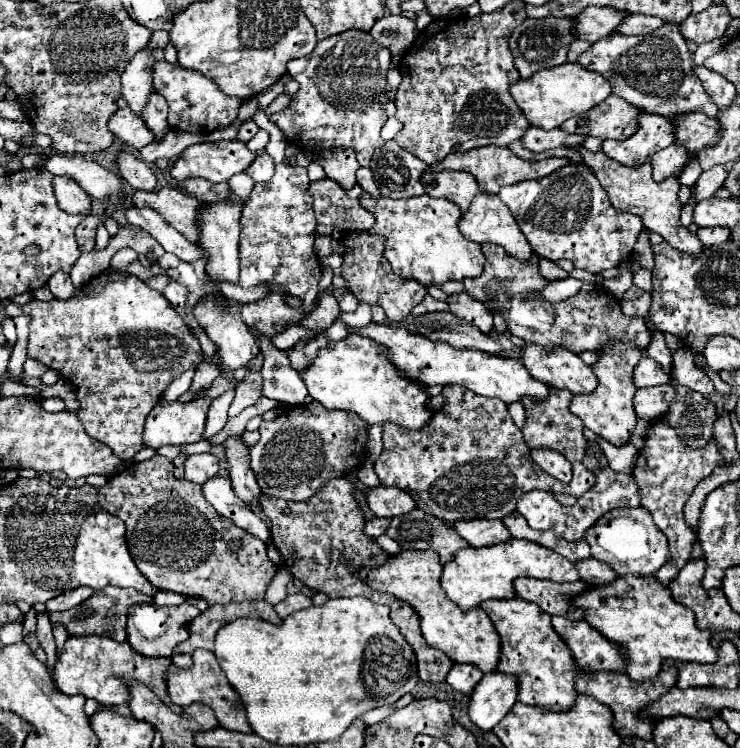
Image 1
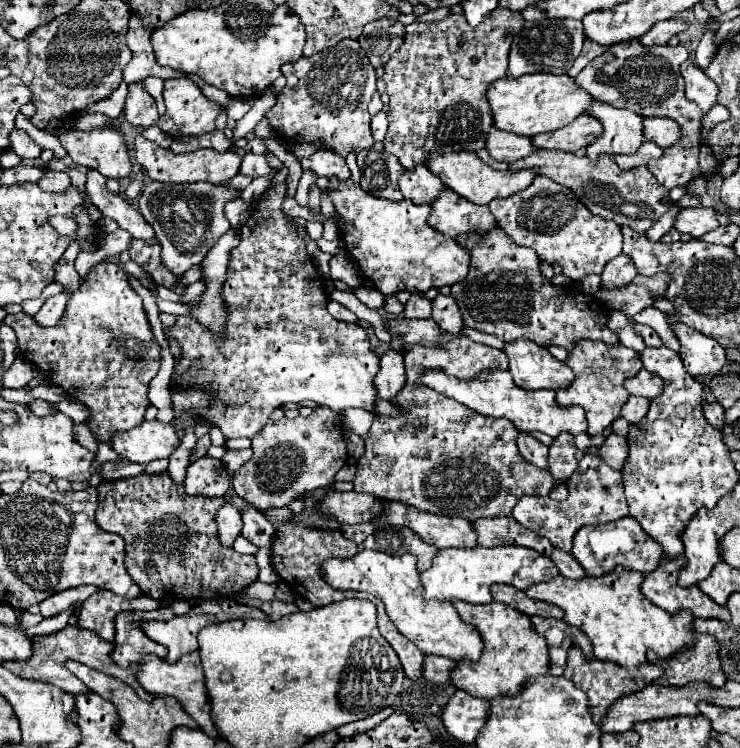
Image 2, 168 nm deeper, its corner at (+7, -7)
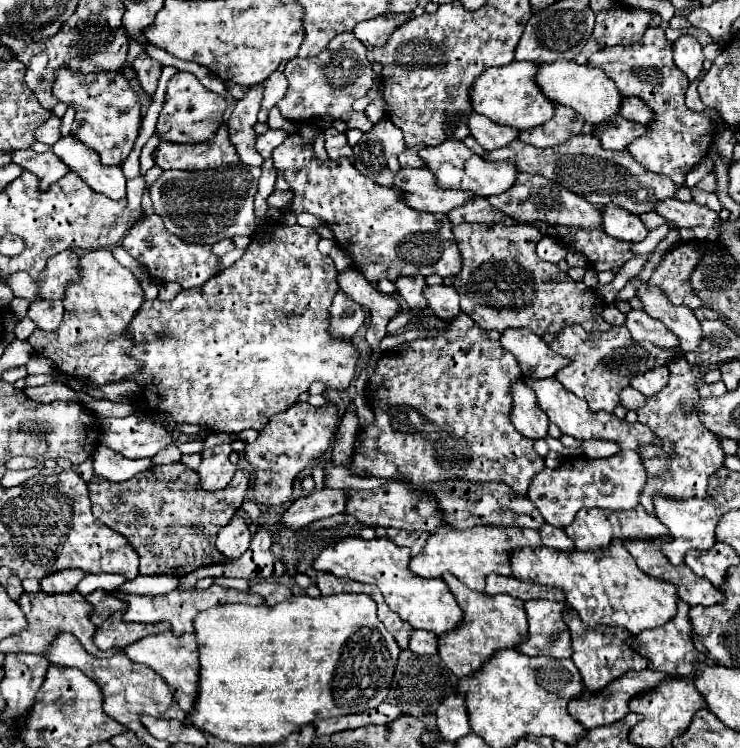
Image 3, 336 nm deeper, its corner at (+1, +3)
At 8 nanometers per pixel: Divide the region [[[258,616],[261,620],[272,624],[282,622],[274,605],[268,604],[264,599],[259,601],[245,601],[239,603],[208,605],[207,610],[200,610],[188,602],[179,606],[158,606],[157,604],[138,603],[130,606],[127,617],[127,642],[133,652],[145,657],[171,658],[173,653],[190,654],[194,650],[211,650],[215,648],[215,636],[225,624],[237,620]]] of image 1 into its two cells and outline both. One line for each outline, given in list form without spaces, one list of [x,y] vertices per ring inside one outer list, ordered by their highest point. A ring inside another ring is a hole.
[[[264,599],[208,605],[207,610],[198,614],[194,620],[189,621],[187,626],[189,638],[177,645],[174,652],[190,656],[197,649],[213,651],[215,648],[215,636],[220,628],[223,628],[225,624],[229,624],[229,622],[237,620],[237,618],[251,616],[258,616],[261,620],[272,624],[282,622],[282,618],[274,610],[274,605],[268,604]]]
[[[188,602],[179,606],[158,606],[157,604],[138,603],[130,606],[127,617],[127,642],[133,652],[145,657],[171,658],[177,645],[189,638],[189,621],[198,616],[200,610]]]

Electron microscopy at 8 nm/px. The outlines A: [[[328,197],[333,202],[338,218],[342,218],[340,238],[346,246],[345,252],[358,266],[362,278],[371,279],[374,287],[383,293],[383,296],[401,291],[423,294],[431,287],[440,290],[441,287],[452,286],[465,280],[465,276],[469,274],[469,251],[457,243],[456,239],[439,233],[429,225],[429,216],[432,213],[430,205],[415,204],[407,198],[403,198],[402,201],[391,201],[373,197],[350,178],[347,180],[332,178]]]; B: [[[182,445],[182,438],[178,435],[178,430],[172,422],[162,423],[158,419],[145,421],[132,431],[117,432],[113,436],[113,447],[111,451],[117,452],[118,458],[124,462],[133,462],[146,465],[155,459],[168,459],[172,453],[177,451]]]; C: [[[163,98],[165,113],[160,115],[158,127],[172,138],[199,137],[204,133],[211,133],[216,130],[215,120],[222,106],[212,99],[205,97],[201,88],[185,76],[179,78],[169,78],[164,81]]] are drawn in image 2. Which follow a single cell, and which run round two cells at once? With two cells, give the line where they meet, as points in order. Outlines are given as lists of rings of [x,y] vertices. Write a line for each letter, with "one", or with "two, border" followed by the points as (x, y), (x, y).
A: one
B: one
C: one

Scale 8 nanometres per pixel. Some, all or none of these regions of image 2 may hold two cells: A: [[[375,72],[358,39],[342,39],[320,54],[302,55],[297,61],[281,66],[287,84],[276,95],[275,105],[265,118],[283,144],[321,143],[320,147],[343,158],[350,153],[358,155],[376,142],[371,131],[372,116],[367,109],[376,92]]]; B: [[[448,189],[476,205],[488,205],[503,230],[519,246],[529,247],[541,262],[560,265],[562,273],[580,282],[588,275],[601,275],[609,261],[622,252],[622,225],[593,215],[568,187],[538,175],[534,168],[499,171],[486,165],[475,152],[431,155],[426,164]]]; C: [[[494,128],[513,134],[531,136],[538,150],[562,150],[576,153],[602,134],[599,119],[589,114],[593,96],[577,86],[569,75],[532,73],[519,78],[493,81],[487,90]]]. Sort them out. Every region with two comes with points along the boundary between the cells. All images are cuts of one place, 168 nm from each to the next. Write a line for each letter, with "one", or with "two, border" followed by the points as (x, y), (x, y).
A: one
B: two, border (538, 175), (521, 190), (509, 196), (496, 197), (487, 204)
C: two, border (588, 112), (580, 114), (560, 128), (534, 134), (531, 137)

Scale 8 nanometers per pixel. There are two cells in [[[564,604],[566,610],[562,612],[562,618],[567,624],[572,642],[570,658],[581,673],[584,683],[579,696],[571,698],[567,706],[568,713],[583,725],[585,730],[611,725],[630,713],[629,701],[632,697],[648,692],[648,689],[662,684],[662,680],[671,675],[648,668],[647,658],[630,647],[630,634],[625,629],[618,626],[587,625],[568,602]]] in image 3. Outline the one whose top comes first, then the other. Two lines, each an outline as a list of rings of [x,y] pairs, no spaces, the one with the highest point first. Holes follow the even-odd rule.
[[[564,602],[564,604],[566,610],[562,612],[562,618],[567,624],[572,642],[572,657],[570,658],[581,673],[584,686],[588,691],[601,691],[611,681],[622,677],[622,674],[625,674],[627,670],[640,671],[648,668],[647,658],[630,647],[630,634],[625,629],[618,626],[587,625],[581,620],[579,613],[568,605],[568,602]]]
[[[645,668],[640,671],[627,670],[625,674],[622,674],[622,677],[614,679],[601,691],[591,692],[586,689],[586,686],[583,686],[579,696],[571,698],[570,704],[567,706],[568,713],[570,717],[574,717],[576,721],[583,725],[585,730],[611,725],[615,721],[624,719],[630,713],[629,701],[632,697],[638,696],[641,692],[648,692],[648,689],[662,684],[662,680],[666,680],[670,676],[668,673],[655,671],[651,668]]]

